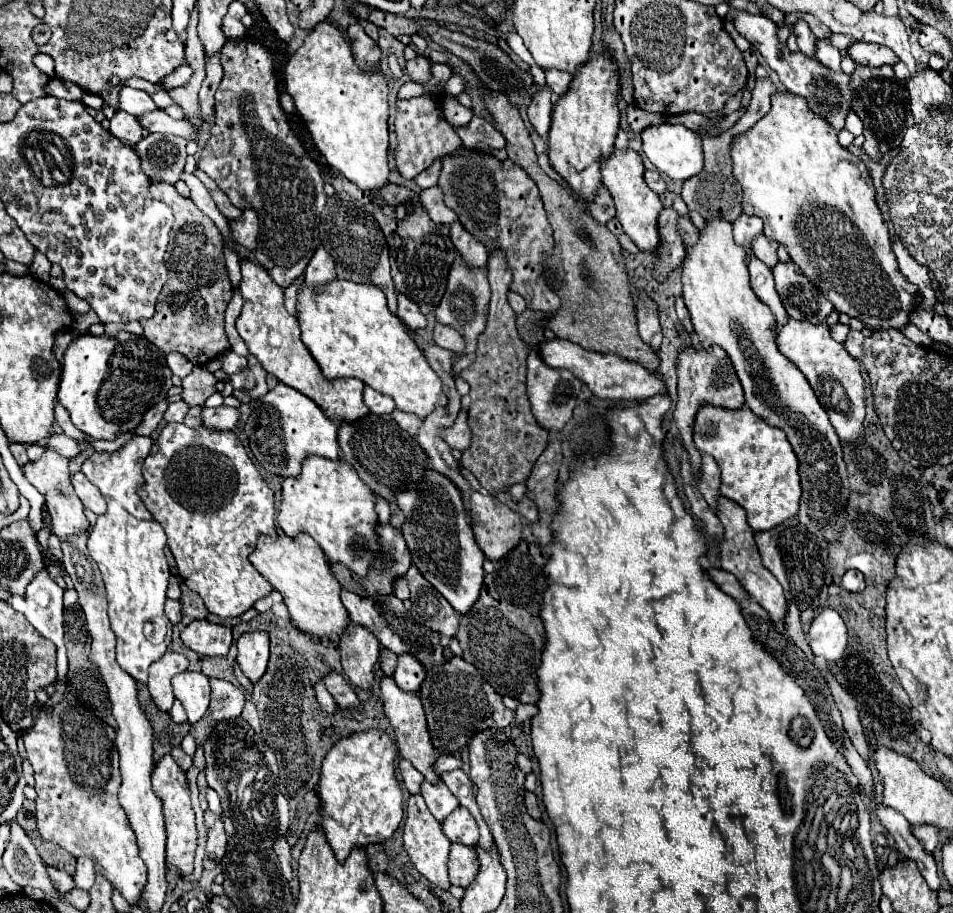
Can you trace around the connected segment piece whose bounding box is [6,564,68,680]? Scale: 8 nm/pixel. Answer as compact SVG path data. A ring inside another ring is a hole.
M44 564L44 568L34 576L34 580L28 584L28 588L26 588L26 594L22 594L22 596L10 596L10 598L6 598L6 602L14 608L14 610L18 610L20 614L24 614L26 616L26 620L30 622L30 624L34 624L34 628L42 634L42 636L46 636L48 640L52 640L54 644L56 644L56 648L58 648L58 676L60 678L64 678L66 680L66 670L68 670L68 660L66 660L66 648L64 648L64 626L62 626L62 610L64 610L64 606L62 606L62 588L50 578L50 574L48 574L48 570L46 570L46 564Z

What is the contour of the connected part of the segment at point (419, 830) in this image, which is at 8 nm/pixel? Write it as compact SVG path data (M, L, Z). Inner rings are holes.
M414 794L408 798L406 802L406 820L404 820L404 850L408 854L408 858L412 860L414 868L426 876L432 884L440 886L442 890L450 888L450 880L448 880L448 870L446 870L446 862L448 862L448 848L450 848L450 840L444 836L440 822L430 814L424 798L420 794Z

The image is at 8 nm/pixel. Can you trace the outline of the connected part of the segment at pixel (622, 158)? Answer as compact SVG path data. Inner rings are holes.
M614 148L614 152L602 160L600 170L602 170L602 184L608 188L612 200L614 200L616 218L620 220L624 232L634 240L634 244L642 252L654 254L658 248L658 242L660 242L658 232L656 232L656 220L658 220L658 212L662 210L662 202L658 198L658 194L652 192L642 178L644 166L642 166L640 154L636 154L632 148L628 148L626 152Z

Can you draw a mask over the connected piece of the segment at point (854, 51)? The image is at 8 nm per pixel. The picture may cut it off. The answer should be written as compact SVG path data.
M856 42L848 48L848 56L854 62L858 62L862 66L870 66L870 68L898 64L898 56L890 48L878 46L878 44L860 44L860 42Z

